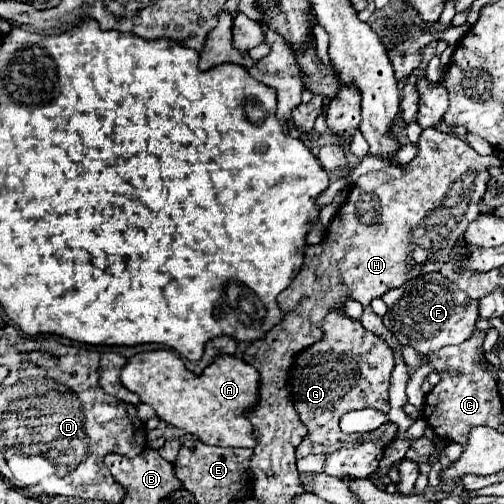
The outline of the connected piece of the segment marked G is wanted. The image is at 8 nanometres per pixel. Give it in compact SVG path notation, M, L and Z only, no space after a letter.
M331 310L323 320L323 340L309 346L297 356L291 370L291 392L295 398L295 410L307 426L307 436L297 446L297 458L309 454L333 454L335 450L351 444L355 436L341 432L339 418L351 410L375 408L389 412L389 380L395 368L393 350L379 336L367 332L359 322L353 322L347 314Z

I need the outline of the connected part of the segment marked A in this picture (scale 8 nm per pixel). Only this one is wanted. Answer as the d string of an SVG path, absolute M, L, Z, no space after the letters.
M173 350L143 352L127 362L121 372L121 382L127 390L141 396L141 402L149 404L163 422L197 436L209 446L257 446L253 424L245 414L259 402L259 372L237 356L223 354L201 376L195 376Z

